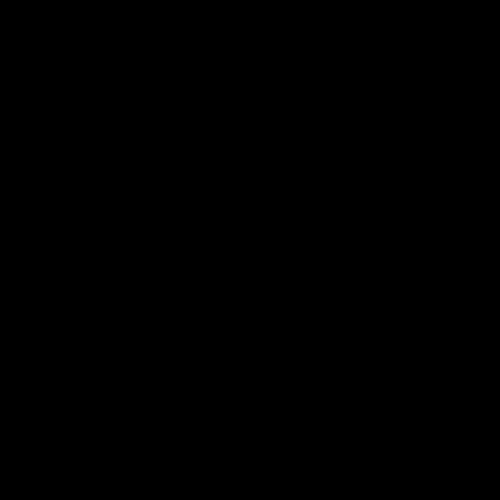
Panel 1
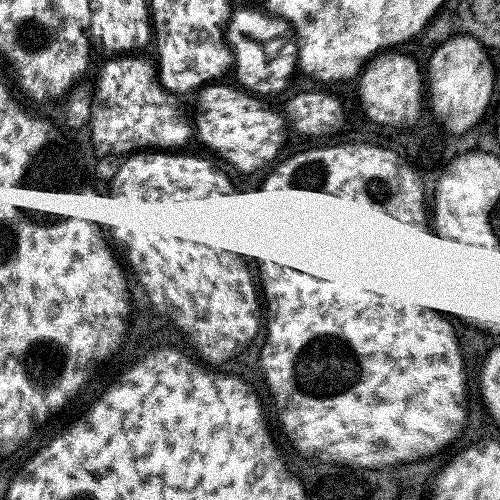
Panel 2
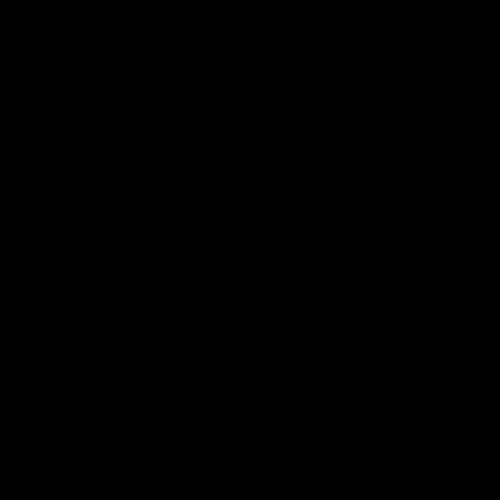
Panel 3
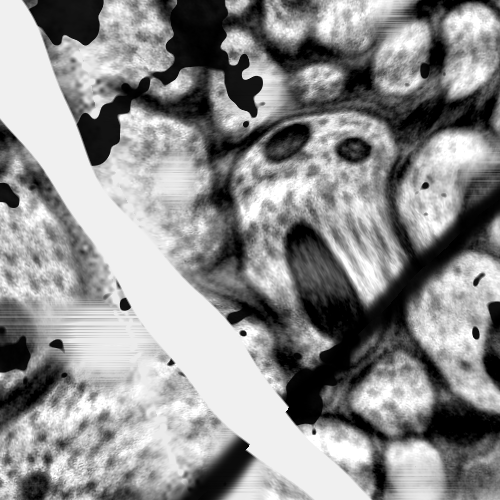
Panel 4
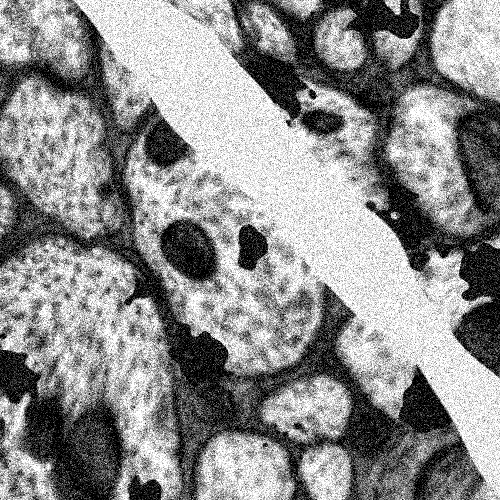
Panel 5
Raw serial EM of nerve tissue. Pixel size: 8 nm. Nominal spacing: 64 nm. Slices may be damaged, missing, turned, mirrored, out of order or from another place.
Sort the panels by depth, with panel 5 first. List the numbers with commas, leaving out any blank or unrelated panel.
5, 4, 2

